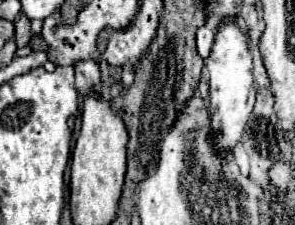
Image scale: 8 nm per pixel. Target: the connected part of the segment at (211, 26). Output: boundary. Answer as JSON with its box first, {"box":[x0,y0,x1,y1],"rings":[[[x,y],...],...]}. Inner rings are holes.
{"box":[197,17,217,59],"rings":[[[217,17],[209,19],[209,21],[197,31],[197,51],[199,51],[199,55],[201,55],[203,59],[207,59],[209,53],[211,53],[215,29],[217,29]]]}

